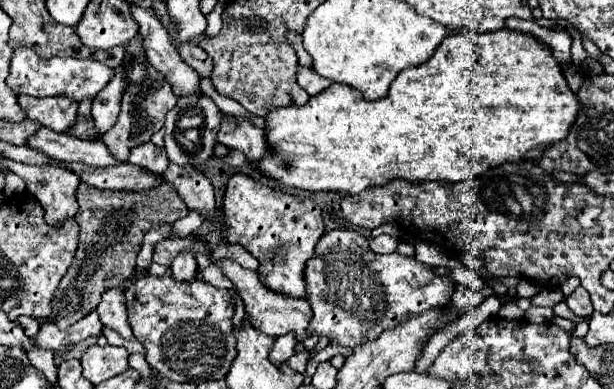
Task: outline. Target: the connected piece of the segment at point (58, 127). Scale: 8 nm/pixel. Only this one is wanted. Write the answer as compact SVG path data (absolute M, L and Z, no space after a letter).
M20 95L18 103L28 119L36 119L40 125L52 131L68 131L72 119L78 115L78 103L68 97L30 97Z

